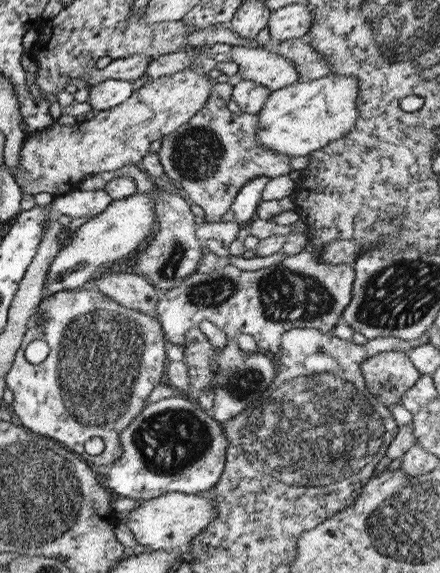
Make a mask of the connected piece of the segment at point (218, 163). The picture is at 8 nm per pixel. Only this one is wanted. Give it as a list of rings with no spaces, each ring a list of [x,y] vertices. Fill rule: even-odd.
[[[211,92],[206,103],[186,123],[160,139],[156,155],[163,173],[180,183],[194,209],[203,209],[203,222],[220,221],[238,190],[253,177],[273,178],[290,171],[291,157],[266,151],[254,143],[255,124],[256,115],[230,112],[225,101]]]

